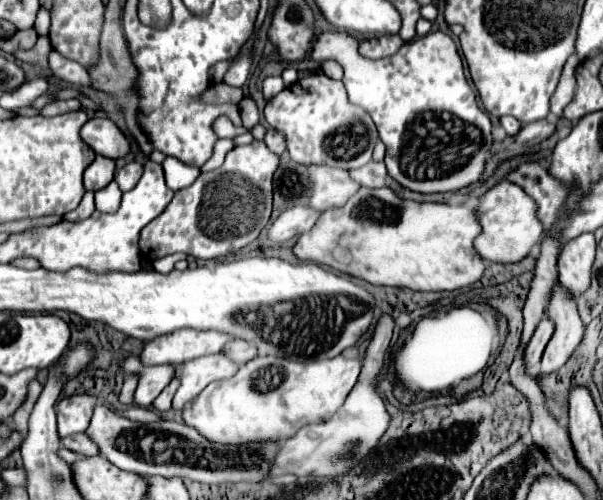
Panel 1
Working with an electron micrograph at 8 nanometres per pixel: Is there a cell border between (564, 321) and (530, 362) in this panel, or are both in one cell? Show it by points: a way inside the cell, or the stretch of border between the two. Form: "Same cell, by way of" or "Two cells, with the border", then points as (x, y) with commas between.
Two cells, with the border (538, 368), (543, 352), (554, 332), (553, 322), (549, 319), (544, 319)

